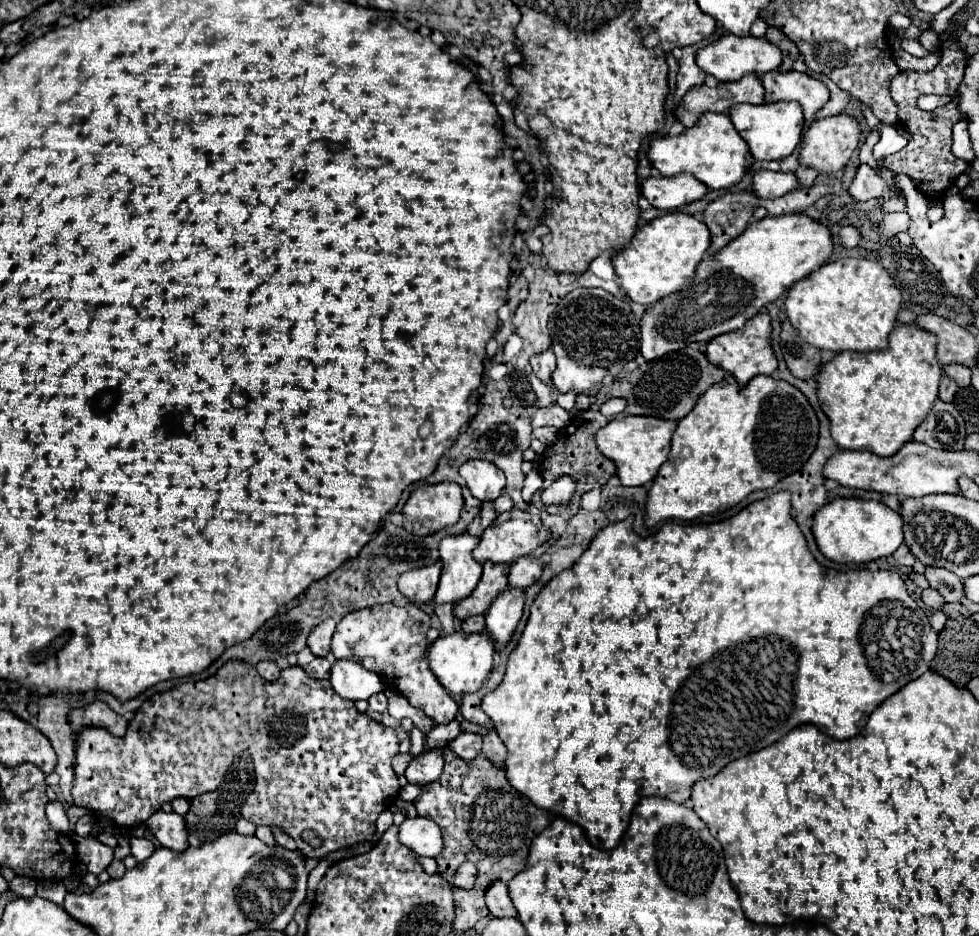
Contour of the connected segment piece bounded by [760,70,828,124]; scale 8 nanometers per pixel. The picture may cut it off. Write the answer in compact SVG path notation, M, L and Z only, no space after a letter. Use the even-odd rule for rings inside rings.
M770 72L760 78L766 98L764 102L796 100L802 104L806 124L814 120L814 112L828 102L828 88L820 80L802 72Z

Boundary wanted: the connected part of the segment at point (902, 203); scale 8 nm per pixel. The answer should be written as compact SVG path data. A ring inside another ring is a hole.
M890 197L886 200L881 209L884 212L906 212L906 199L902 197Z

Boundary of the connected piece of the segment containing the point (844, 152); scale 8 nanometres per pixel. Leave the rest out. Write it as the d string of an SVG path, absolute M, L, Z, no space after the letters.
M836 114L836 116L830 116L830 118L814 120L808 126L808 130L804 132L798 162L802 166L816 168L818 172L826 172L826 174L838 172L848 164L852 152L856 150L858 140L860 140L860 132L862 132L860 124L856 120L852 120L850 116L846 116L846 114Z

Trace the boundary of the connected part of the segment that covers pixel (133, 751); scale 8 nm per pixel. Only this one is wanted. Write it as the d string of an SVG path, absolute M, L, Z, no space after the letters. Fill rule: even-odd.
M230 660L226 662L214 676L206 678L206 680L200 680L200 682L190 682L190 684L180 684L180 694L176 694L174 698L174 692L162 692L162 694L156 694L152 696L152 700L144 702L134 720L128 724L128 728L138 728L136 732L128 734L132 736L132 742L126 744L124 738L116 738L116 736L110 736L110 732L102 730L102 728L84 728L80 734L78 734L78 748L76 748L76 768L74 768L74 786L72 786L72 798L74 798L74 804L76 806L82 806L82 808L88 808L90 814L94 816L106 816L110 818L116 826L120 828L132 828L132 826L138 826L138 824L144 824L154 812L160 810L160 806L164 802L172 802L174 798L196 798L204 792L210 792L210 790L216 790L216 786L220 786L226 776L228 776L228 770L232 764L236 764L236 770L248 770L248 772L254 772L254 792L250 792L250 796L246 798L246 804L242 806L242 816L246 820L250 820L254 826L278 826L280 830L284 830L288 836L294 838L298 850L308 856L308 858L324 858L326 854L334 852L334 850L340 850L340 848L348 848L348 846L356 846L360 842L366 842L372 838L374 834L374 824L376 824L376 818L380 816L380 812L384 812L398 796L400 792L400 784L398 784L398 776L396 772L392 770L392 758L398 754L398 736L394 732L394 728L386 728L384 724L376 722L374 718L370 718L368 714L362 714L356 710L354 702L352 700L346 700L346 698L340 698L330 680L314 680L310 676L306 676L306 672L300 668L300 666L294 666L294 668L286 668L282 670L280 678L276 682L266 682L254 666L246 664L246 662L240 662L240 660ZM304 830L314 830L318 832L322 838L324 838L324 846L322 848L312 848L308 846L300 834Z

